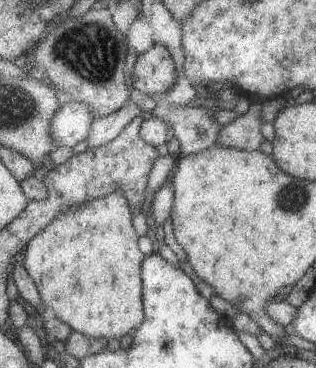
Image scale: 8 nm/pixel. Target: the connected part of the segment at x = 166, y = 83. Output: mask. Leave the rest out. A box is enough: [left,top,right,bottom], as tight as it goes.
[131,43,178,97]

